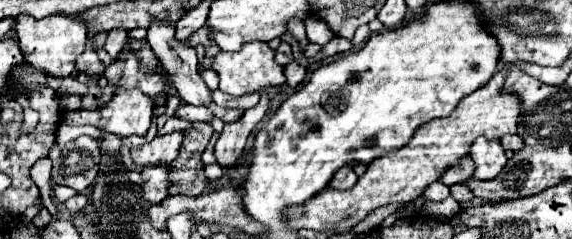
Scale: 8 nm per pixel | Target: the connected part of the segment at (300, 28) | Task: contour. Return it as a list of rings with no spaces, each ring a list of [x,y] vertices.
[[[292,18],[287,22],[287,30],[297,39],[303,52],[305,52],[306,46],[309,43],[304,26],[304,21],[298,18]]]

